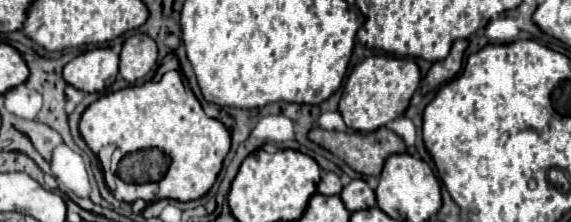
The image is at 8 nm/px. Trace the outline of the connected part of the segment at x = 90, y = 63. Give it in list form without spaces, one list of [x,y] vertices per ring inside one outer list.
[[[94,48],[64,66],[64,80],[82,92],[102,92],[118,74],[118,56],[110,48]]]

